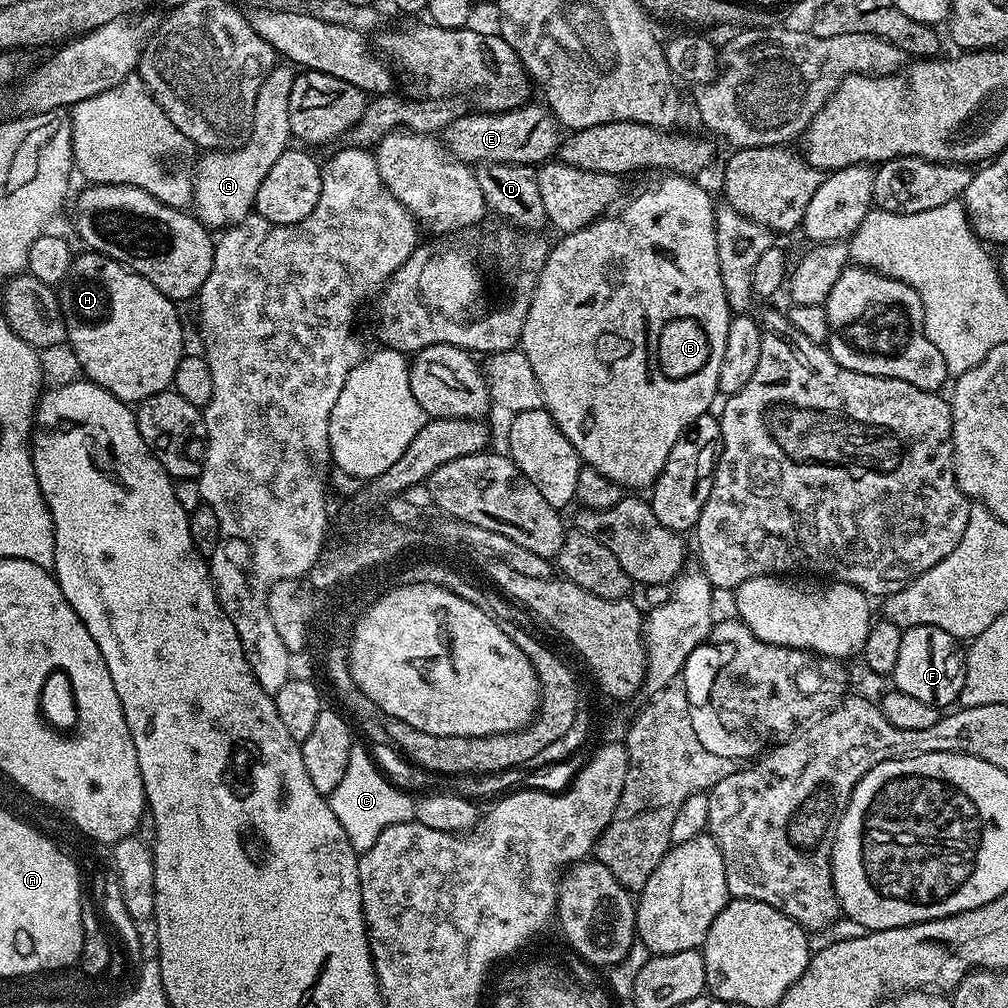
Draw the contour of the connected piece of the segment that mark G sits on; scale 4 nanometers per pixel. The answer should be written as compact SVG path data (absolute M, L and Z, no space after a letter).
M291 67L288 68L272 68L270 74L266 74L262 86L258 86L252 131L243 143L227 150L205 151L201 155L204 157L201 158L200 165L194 168L191 207L196 219L205 228L231 228L253 215L262 178L270 174L270 166L274 166L274 162L278 162L278 158L282 158L282 154L288 151L293 139L290 130L290 90L294 90L297 77L297 73Z

